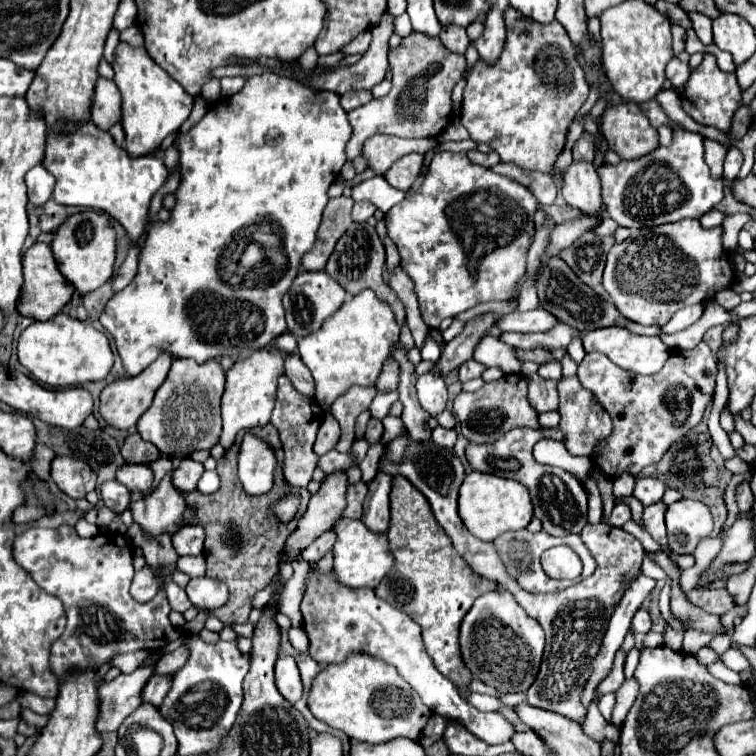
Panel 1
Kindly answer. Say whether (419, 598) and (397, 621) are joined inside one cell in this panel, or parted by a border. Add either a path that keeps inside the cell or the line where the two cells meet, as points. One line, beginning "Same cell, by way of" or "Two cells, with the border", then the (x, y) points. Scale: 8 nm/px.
Two cells, with the border (374, 590), (380, 599), (386, 600), (390, 605), (403, 611), (420, 625), (422, 628), (422, 641), (428, 655), (432, 658), (436, 669), (450, 681)

